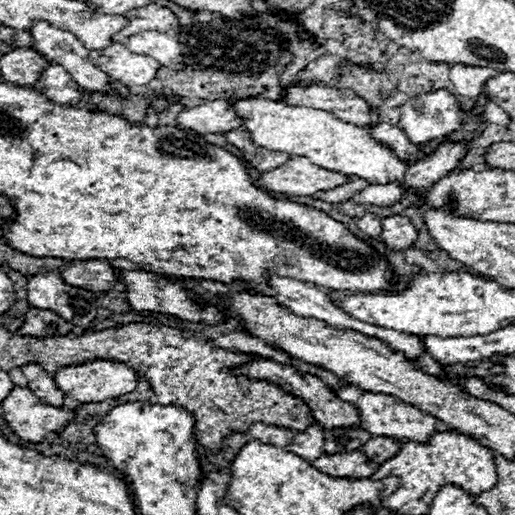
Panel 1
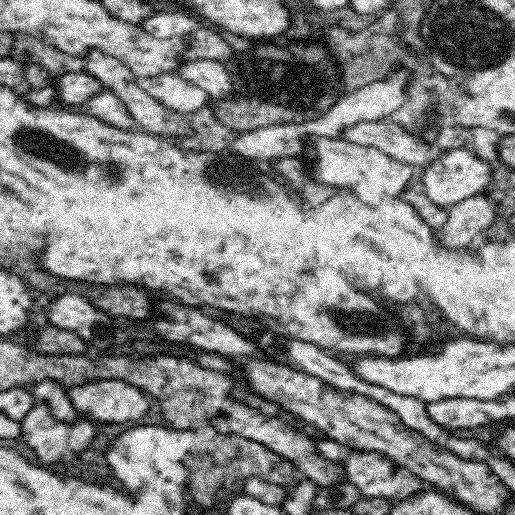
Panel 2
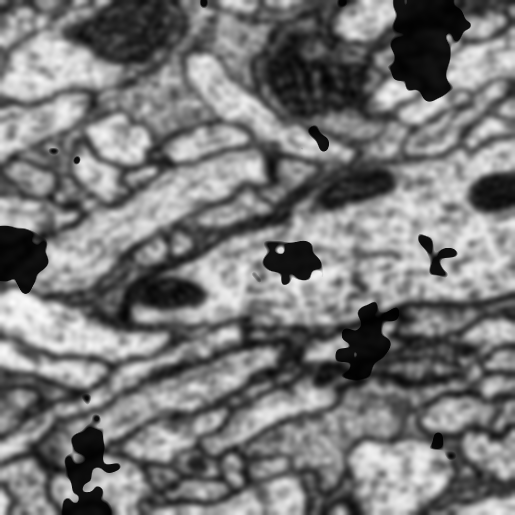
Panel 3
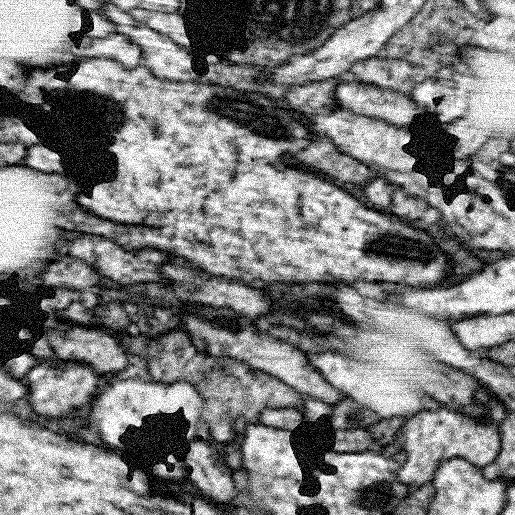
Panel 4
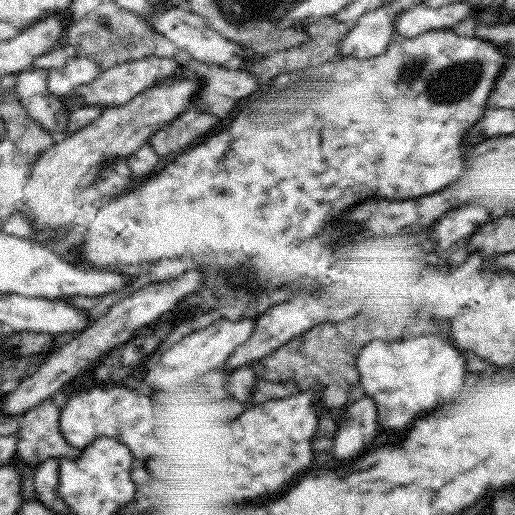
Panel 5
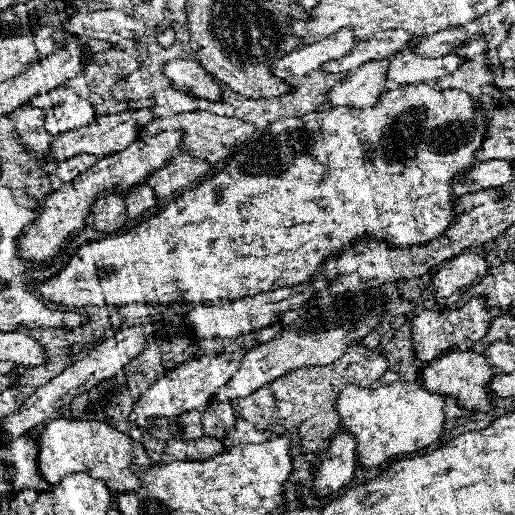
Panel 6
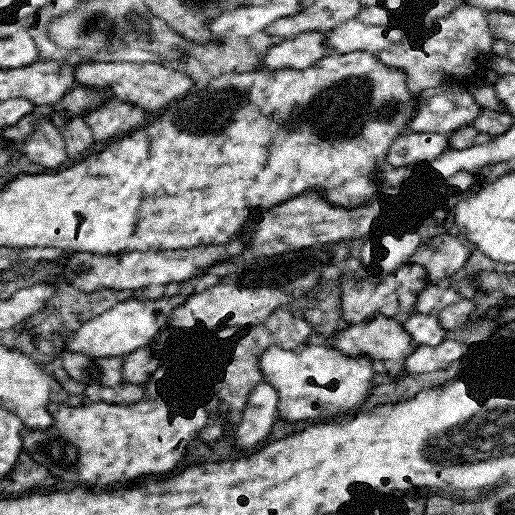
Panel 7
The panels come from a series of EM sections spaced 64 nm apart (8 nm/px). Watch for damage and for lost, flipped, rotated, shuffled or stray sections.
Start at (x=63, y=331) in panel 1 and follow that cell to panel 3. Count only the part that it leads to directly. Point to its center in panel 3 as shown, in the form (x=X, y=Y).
(x=513, y=360)

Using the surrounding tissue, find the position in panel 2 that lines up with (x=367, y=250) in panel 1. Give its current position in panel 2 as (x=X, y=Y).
(x=365, y=311)

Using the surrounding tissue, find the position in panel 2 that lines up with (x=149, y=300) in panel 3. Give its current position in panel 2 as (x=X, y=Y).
(x=399, y=332)

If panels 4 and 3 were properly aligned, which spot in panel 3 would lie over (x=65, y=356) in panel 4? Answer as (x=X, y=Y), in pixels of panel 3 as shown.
(x=486, y=415)

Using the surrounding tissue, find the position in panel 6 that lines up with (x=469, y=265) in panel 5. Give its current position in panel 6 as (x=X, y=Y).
(x=466, y=314)

